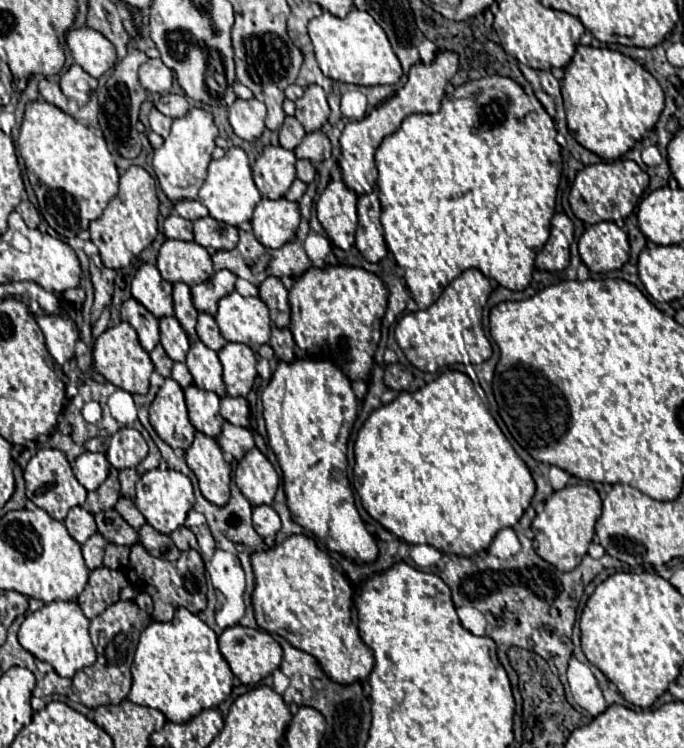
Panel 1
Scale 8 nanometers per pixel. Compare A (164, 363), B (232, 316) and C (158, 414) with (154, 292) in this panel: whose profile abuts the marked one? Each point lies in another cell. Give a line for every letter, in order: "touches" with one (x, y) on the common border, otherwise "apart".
A: apart
B: apart
C: apart

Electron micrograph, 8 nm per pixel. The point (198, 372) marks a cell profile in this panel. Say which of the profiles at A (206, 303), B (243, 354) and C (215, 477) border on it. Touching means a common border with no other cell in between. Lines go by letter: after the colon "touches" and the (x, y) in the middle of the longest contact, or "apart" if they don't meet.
A: apart
B: touches (221, 372)
C: apart

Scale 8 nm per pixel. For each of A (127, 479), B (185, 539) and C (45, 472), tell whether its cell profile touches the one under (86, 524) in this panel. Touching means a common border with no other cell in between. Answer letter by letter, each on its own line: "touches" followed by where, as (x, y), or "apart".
A: apart
B: apart
C: touches (70, 509)

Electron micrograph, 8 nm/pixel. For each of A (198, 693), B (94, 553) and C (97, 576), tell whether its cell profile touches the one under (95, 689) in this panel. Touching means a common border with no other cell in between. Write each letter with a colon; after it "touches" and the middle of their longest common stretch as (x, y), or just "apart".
A: touches (133, 658)
B: apart
C: touches (105, 609)

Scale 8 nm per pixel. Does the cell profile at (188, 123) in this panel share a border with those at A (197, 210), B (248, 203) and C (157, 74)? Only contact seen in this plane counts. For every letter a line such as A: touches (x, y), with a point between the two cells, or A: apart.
A: touches (185, 200)
B: touches (204, 179)
C: apart

